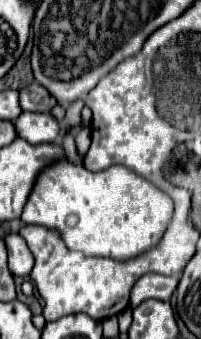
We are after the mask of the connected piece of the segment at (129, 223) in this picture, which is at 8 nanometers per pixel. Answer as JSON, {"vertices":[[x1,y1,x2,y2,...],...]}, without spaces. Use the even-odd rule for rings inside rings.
{"vertices":[[57,159,37,175,21,217,23,223,57,229,65,245,73,251,127,259,155,247,171,219,171,211,173,203,169,195,163,195,153,183,127,171,127,167,113,165,101,173,93,173,83,165],[69,215,77,217,73,227,67,225]]}

